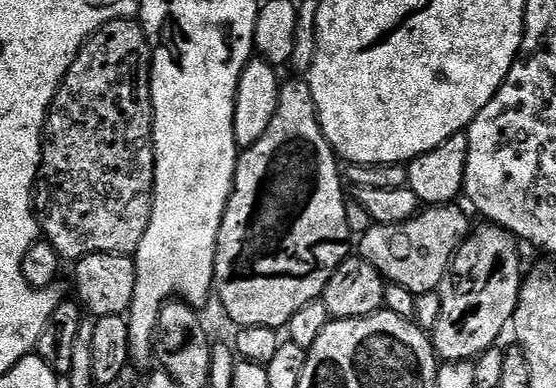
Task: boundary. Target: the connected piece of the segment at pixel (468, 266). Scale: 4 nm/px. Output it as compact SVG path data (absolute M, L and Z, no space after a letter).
M494 224L476 225L452 258L437 291L441 316L429 332L436 359L448 362L474 360L495 342L511 324L523 287L525 269L519 259L520 243L515 235Z

